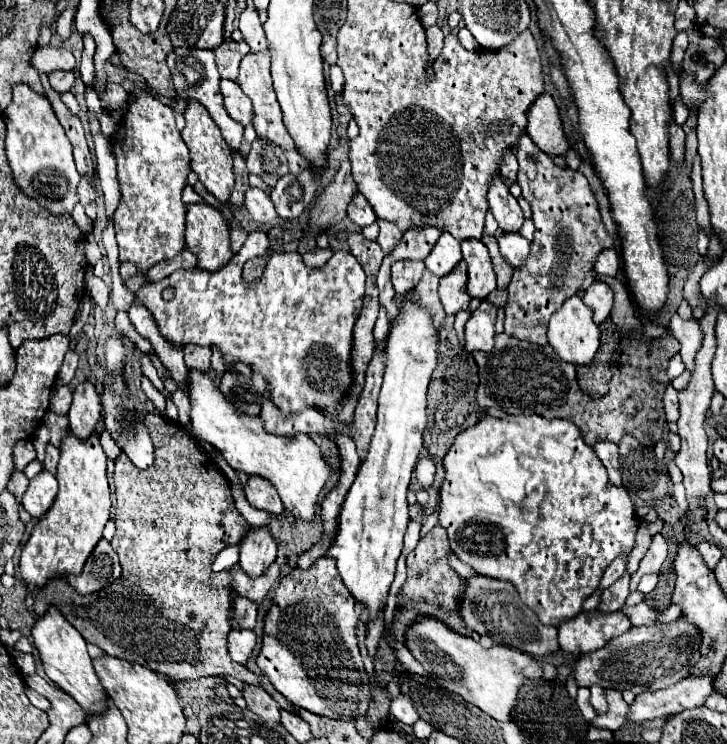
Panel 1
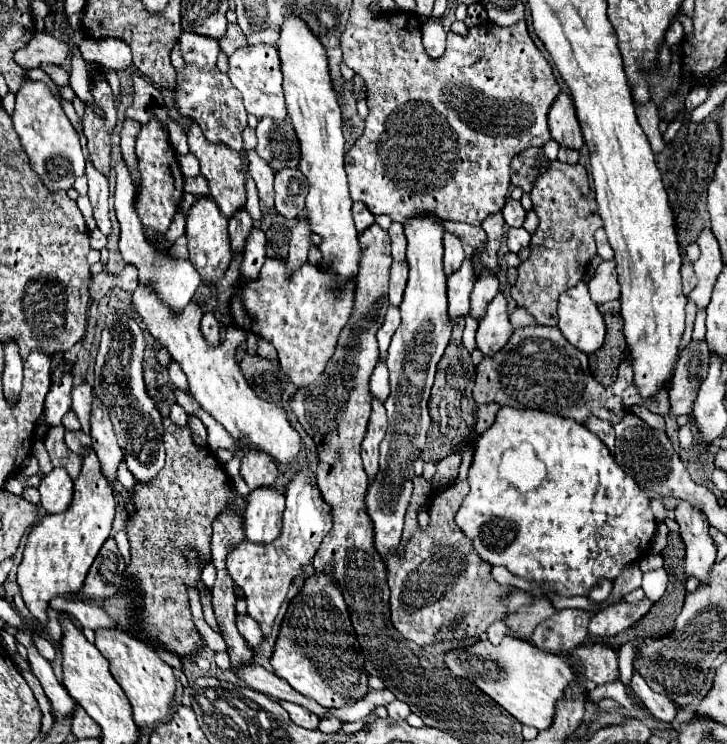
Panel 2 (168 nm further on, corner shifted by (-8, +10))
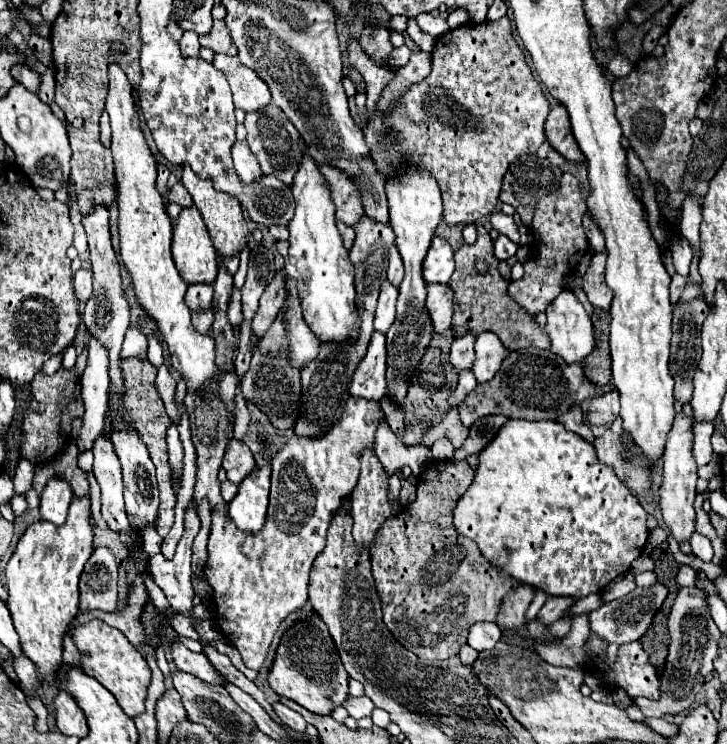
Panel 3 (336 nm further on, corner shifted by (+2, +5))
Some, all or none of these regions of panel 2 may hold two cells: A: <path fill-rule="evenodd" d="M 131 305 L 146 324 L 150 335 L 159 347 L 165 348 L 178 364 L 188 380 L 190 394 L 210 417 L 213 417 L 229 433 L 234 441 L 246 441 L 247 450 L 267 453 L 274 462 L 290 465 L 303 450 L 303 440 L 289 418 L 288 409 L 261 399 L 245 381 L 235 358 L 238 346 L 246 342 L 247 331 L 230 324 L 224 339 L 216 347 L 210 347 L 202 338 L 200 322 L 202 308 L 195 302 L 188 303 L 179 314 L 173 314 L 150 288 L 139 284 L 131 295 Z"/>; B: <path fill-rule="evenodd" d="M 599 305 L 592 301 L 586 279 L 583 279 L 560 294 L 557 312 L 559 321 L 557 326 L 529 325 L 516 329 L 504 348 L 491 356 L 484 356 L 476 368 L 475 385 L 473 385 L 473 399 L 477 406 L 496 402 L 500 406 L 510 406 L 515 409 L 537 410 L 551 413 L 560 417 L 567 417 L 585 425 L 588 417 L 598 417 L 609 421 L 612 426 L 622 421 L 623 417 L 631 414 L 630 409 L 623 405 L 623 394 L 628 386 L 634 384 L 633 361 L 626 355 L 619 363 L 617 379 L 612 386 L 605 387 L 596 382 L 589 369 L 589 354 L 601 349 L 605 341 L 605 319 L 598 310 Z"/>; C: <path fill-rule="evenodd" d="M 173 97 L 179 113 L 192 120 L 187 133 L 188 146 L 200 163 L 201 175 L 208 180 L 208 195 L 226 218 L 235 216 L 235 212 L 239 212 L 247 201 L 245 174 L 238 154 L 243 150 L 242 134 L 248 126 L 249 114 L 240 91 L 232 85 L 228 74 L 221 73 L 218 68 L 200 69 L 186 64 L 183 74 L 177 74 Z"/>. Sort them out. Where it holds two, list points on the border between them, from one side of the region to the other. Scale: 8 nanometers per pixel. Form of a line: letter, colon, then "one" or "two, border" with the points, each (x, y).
A: one
B: two, border (557, 326), (561, 334), (570, 343), (580, 351), (588, 354)
C: two, border (192, 120), (209, 140), (224, 143), (238, 152)

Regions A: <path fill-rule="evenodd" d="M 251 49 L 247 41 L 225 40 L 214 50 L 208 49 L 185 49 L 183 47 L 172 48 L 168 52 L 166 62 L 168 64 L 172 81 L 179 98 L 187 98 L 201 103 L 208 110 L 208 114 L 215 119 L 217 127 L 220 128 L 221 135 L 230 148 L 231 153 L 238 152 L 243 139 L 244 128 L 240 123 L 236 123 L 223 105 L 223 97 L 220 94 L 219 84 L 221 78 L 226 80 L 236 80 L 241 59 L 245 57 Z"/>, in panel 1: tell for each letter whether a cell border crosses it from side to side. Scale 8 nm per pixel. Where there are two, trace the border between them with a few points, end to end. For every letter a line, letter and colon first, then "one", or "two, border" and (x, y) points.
A: two, border (213, 50), (214, 61), (221, 77)

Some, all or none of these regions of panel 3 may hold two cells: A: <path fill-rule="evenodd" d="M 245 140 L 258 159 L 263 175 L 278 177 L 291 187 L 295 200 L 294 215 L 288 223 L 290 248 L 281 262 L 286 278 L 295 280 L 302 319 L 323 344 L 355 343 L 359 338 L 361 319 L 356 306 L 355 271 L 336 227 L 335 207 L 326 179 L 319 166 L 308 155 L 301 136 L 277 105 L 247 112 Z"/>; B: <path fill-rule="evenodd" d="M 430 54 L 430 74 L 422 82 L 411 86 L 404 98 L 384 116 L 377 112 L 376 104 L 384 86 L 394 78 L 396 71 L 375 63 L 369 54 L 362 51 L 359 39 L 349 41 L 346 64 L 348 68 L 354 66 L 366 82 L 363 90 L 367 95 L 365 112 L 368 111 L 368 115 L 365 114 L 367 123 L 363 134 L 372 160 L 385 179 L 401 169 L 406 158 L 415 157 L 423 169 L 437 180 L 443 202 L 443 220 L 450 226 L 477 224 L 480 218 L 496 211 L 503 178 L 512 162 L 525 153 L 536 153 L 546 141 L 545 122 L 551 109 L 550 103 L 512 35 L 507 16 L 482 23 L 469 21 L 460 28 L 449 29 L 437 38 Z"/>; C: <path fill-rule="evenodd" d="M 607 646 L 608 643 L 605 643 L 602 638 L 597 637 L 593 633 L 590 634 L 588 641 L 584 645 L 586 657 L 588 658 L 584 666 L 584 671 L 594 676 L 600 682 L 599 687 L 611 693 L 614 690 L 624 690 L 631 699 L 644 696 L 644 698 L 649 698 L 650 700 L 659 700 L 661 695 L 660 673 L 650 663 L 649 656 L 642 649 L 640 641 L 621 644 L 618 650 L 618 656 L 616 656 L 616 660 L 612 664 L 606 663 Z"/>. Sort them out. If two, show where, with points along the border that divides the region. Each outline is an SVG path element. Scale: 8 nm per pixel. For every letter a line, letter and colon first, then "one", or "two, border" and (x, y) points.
A: two, border (303, 146), (301, 161), (293, 176), (291, 186)
B: one
C: one

